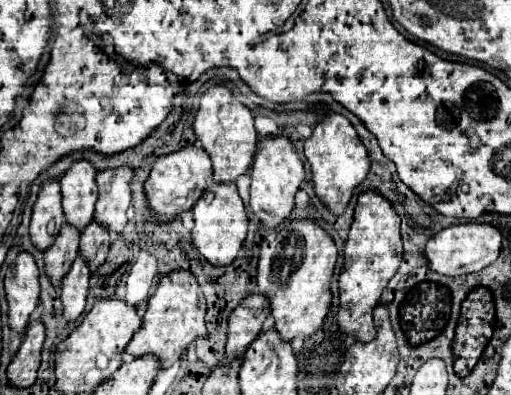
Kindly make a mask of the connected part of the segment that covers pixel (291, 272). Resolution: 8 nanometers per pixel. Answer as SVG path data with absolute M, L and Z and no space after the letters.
M311 219L285 221L281 231L271 241L263 241L257 287L269 299L275 327L285 341L297 335L309 337L321 325L331 307L331 277L337 263L337 247L333 237Z

